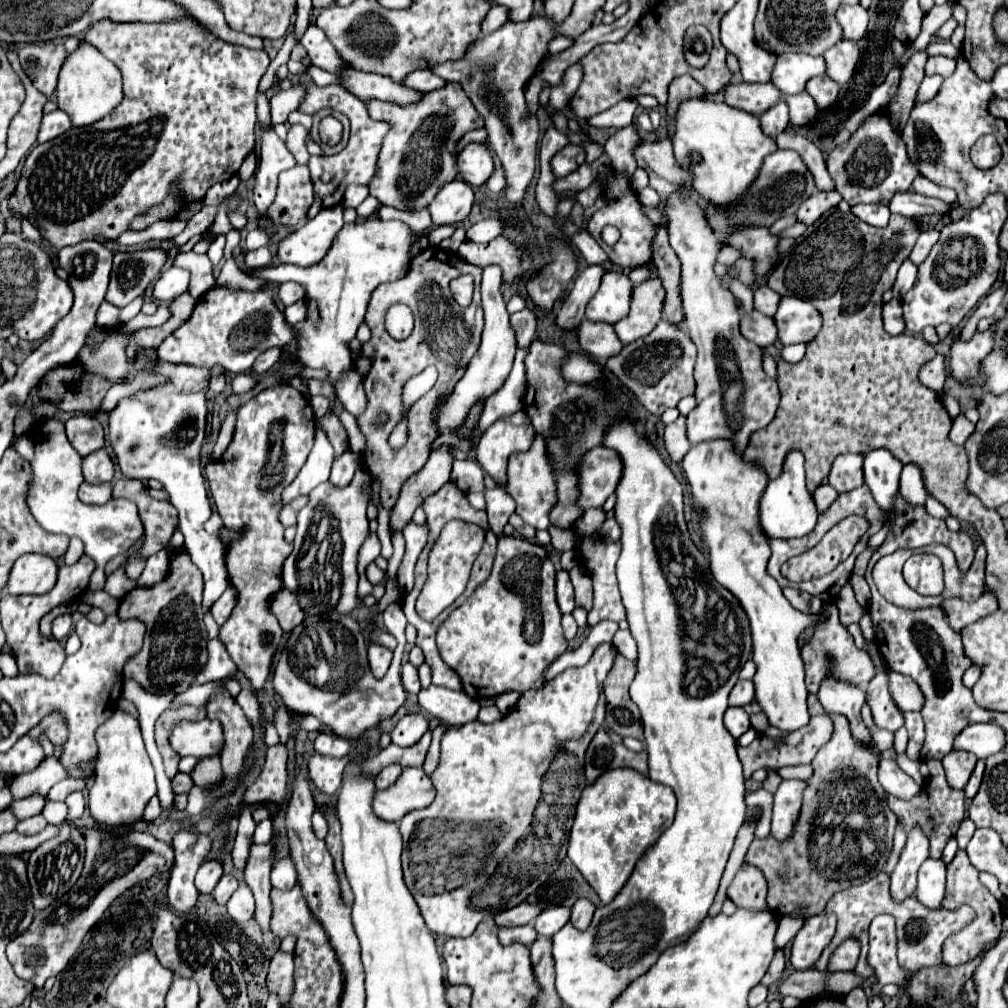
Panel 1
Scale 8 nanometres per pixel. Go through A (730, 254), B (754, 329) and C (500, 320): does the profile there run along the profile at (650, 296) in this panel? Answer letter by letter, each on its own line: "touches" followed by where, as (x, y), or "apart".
A: apart
B: apart
C: apart

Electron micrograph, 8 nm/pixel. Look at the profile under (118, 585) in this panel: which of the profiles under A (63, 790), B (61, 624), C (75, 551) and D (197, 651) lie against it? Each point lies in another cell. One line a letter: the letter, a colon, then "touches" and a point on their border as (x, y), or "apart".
A: apart
B: apart
C: apart
D: touches (127, 592)

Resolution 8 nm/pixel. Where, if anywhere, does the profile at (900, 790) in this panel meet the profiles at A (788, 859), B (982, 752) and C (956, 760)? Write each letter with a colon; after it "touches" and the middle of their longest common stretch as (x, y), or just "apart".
A: touches (878, 779)
B: apart
C: apart

